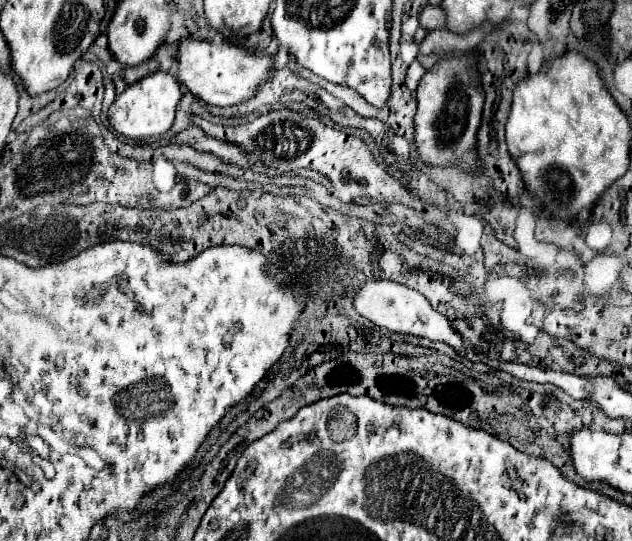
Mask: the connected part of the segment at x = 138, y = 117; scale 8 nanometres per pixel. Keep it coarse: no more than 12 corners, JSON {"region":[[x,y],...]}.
{"region":[[156,70],[126,86],[108,110],[128,138],[164,134],[180,82]]}

